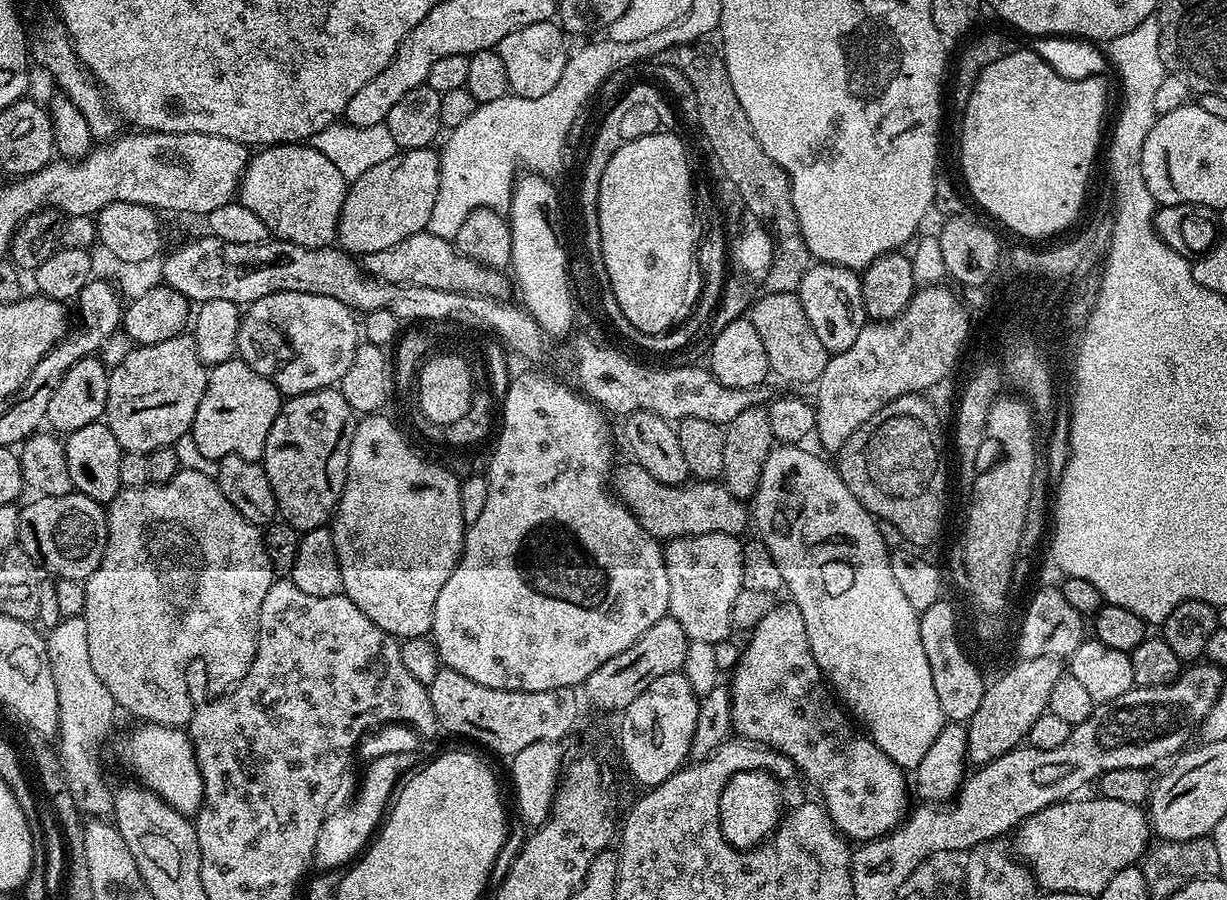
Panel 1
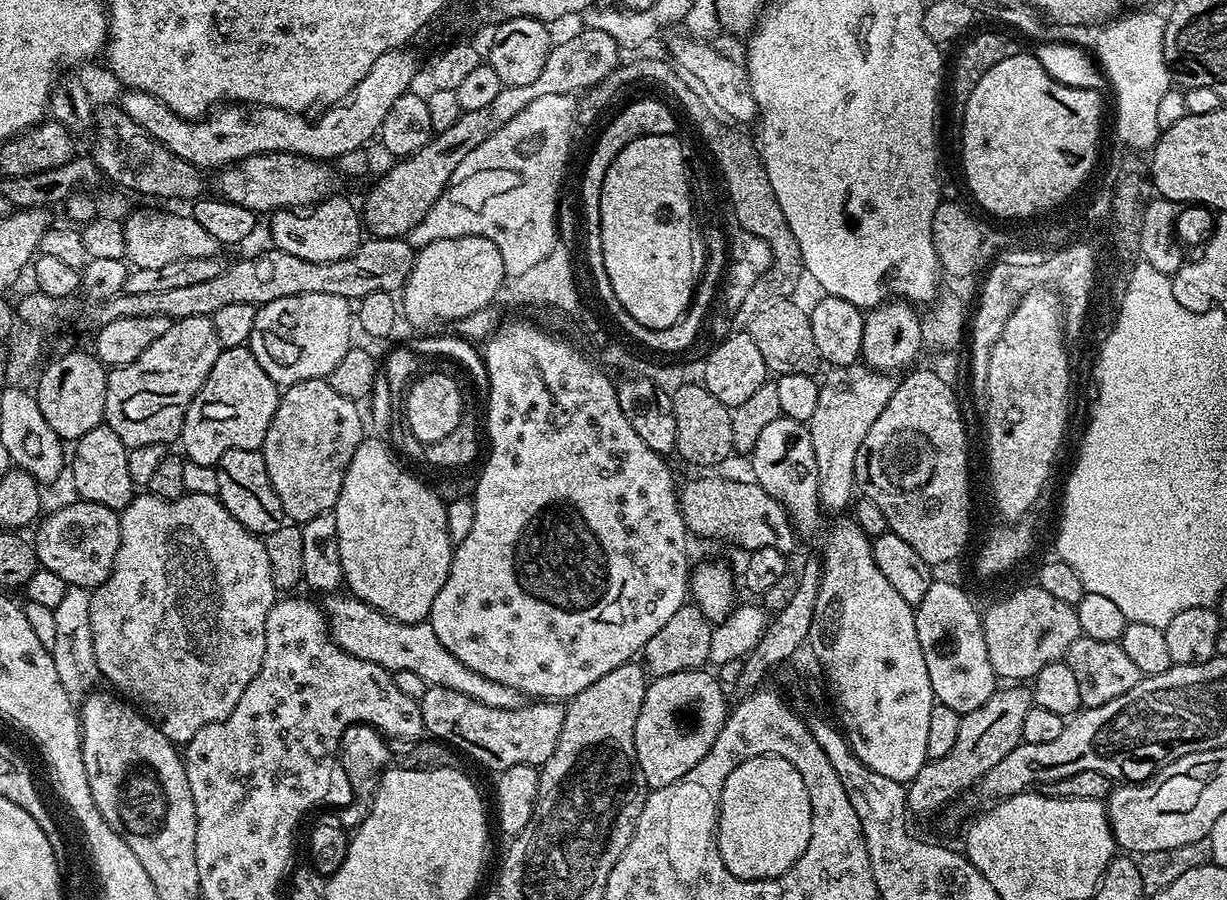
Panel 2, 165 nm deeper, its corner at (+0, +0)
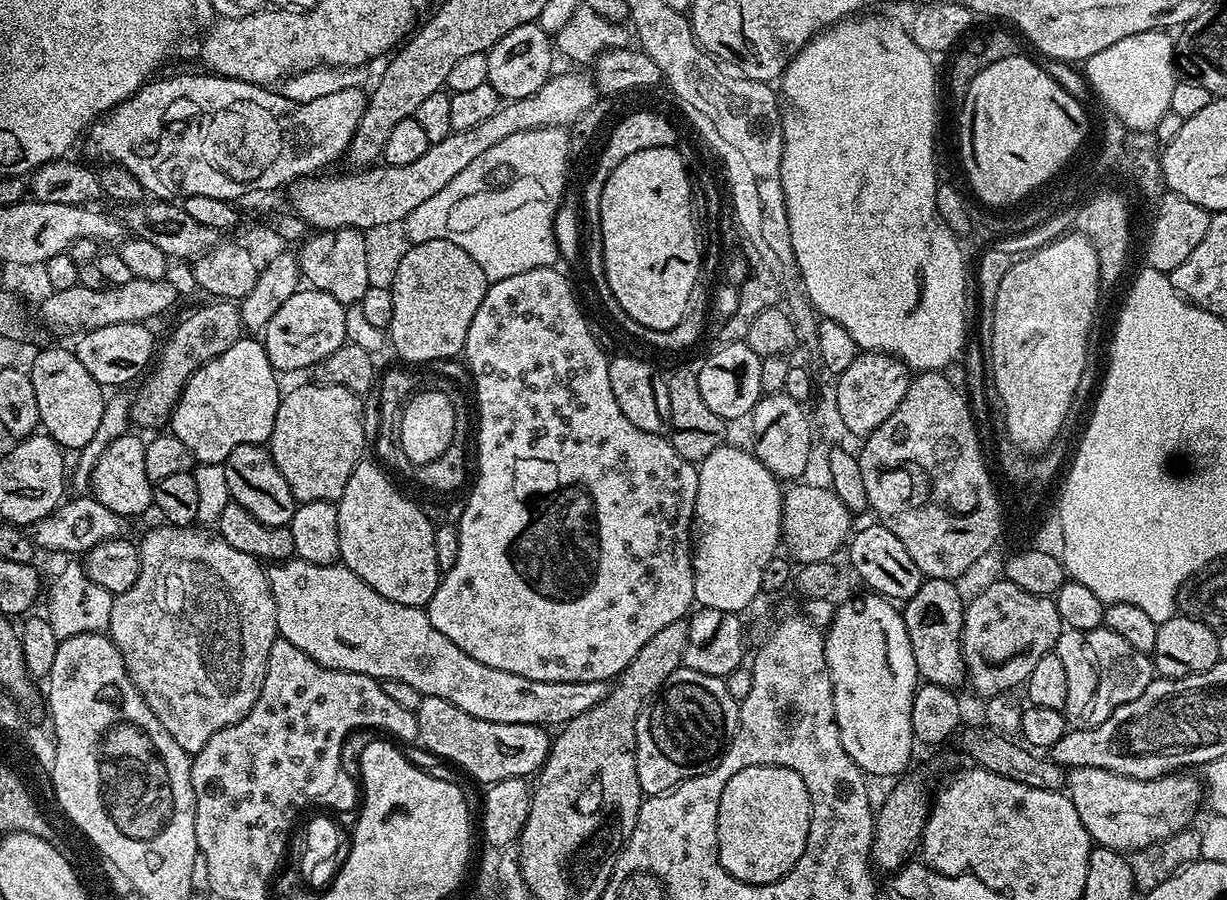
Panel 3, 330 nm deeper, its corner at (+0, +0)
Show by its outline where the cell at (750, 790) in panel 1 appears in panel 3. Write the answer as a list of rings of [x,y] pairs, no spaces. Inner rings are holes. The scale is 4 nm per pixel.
[[[773,764],[740,770],[726,782],[719,799],[716,837],[723,869],[744,884],[781,880],[805,850],[811,817],[809,790],[797,771]]]

